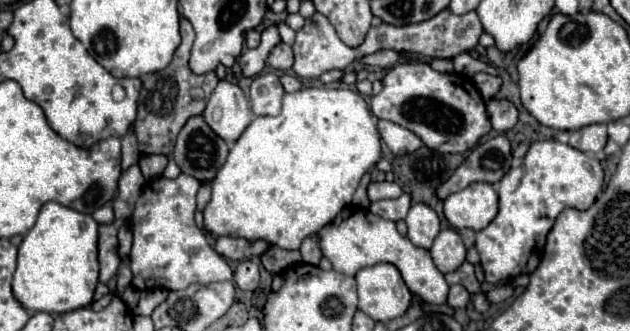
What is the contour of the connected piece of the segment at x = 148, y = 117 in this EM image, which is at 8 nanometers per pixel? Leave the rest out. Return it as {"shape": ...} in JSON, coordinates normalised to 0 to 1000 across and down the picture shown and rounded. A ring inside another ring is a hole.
{"shape":[[[298,60],[286,66],[286,103],[289,103],[289,127],[279,145],[273,187],[244,224],[225,230],[225,278],[222,278],[219,350],[216,350],[216,375],[213,375],[216,411],[219,411],[219,453],[225,471],[260,465],[263,477],[270,477],[276,459],[283,399],[289,393],[289,381],[295,375],[295,363],[302,350],[317,350],[314,338],[324,338],[324,326],[346,254],[346,236],[340,218],[311,230],[298,205],[298,169],[302,169],[302,145],[308,127],[308,91]]]}

